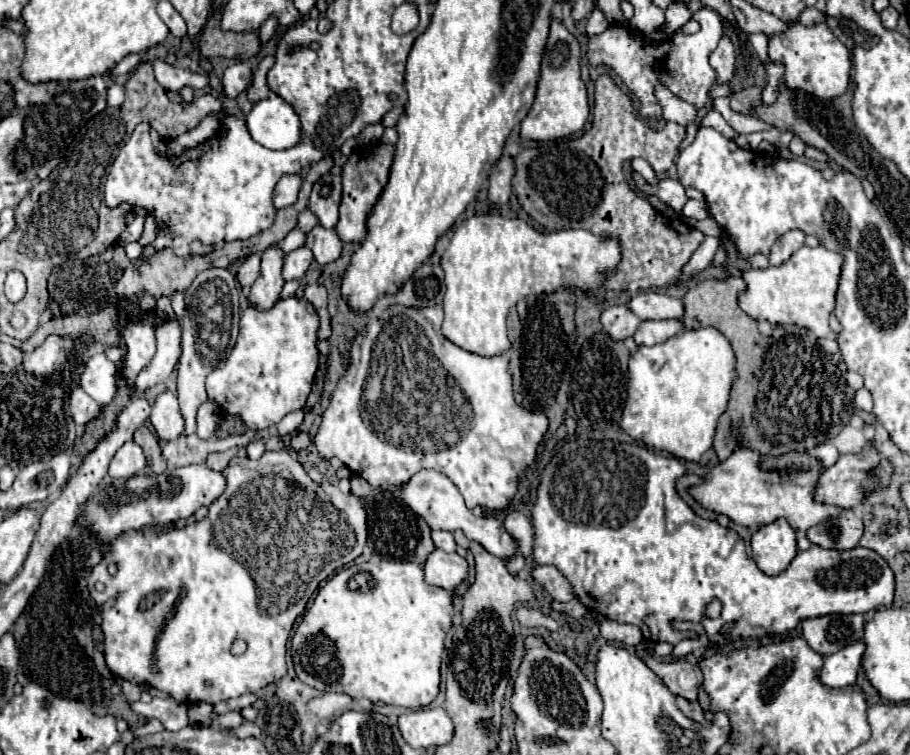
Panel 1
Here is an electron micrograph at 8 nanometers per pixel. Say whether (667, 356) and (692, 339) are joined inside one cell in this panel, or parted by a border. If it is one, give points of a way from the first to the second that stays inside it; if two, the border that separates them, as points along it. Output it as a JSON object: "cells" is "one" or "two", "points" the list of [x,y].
{"cells":"one","points":[[679,346]]}

